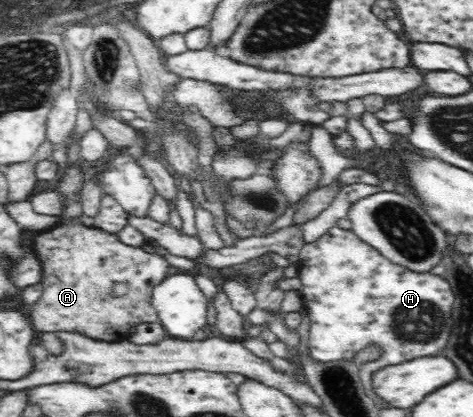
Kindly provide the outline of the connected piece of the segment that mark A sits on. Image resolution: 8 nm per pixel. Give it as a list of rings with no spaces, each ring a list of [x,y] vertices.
[[[71,136],[62,144],[62,146],[67,145],[67,160],[68,160],[68,170],[67,172],[59,177],[60,182],[58,184],[57,190],[64,193],[66,195],[66,208],[64,208],[64,214],[61,216],[64,217],[64,224],[57,226],[56,228],[50,229],[49,231],[43,231],[38,233],[35,236],[34,244],[34,254],[37,259],[40,261],[42,265],[42,274],[41,274],[41,285],[43,286],[43,293],[41,294],[40,300],[35,302],[33,306],[30,306],[30,312],[28,312],[29,322],[31,323],[32,328],[35,331],[42,332],[58,332],[58,331],[72,331],[72,332],[81,332],[82,334],[88,335],[90,338],[103,340],[103,341],[122,341],[128,338],[128,330],[138,324],[145,323],[159,323],[159,319],[157,318],[157,313],[154,310],[154,307],[151,305],[151,292],[156,285],[159,285],[165,278],[168,276],[168,268],[170,268],[170,264],[164,259],[158,256],[156,253],[149,254],[148,252],[144,252],[142,248],[136,248],[134,246],[127,246],[123,244],[117,235],[110,234],[104,231],[97,230],[96,227],[89,227],[86,225],[82,225],[79,220],[79,217],[82,217],[83,209],[82,200],[79,200],[79,191],[83,188],[83,183],[85,182],[85,176],[80,167],[80,161],[82,158],[80,151],[78,150],[77,142],[80,140],[73,139]]]

